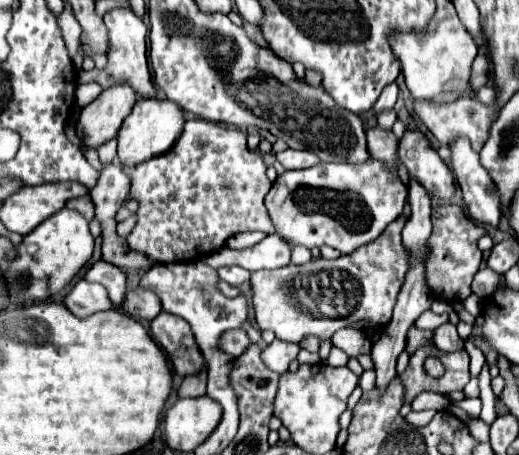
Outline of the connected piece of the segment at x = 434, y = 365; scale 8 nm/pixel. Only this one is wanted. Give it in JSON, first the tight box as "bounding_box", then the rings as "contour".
{"bounding_box":[424,358,444,378],"contour":[[[426,358],[426,362],[424,362],[424,368],[426,368],[426,372],[430,374],[430,376],[434,376],[434,378],[440,378],[442,376],[442,372],[444,372],[444,366],[442,366],[442,362],[438,360],[438,358]]]}

